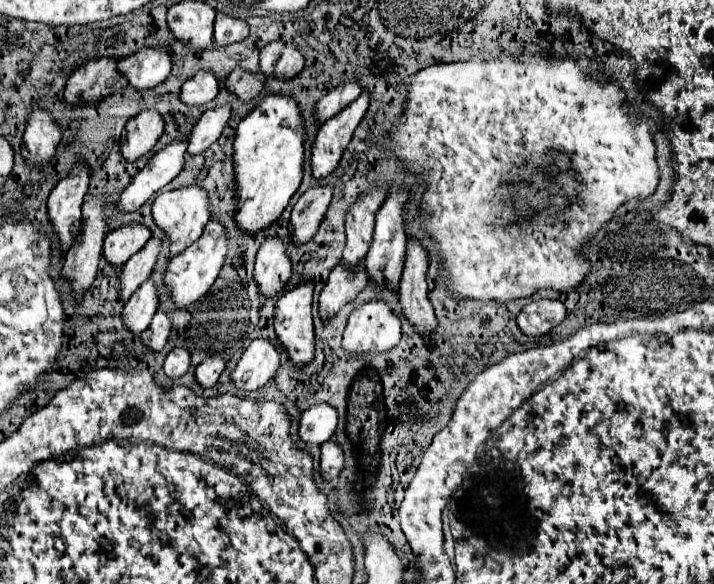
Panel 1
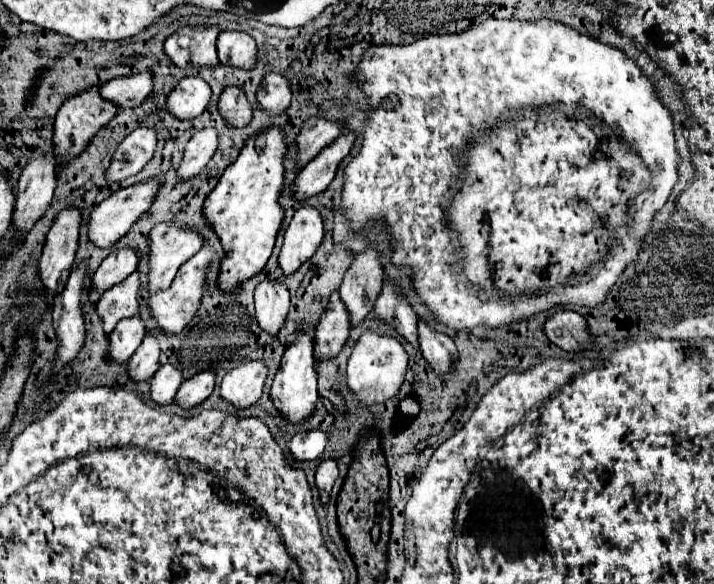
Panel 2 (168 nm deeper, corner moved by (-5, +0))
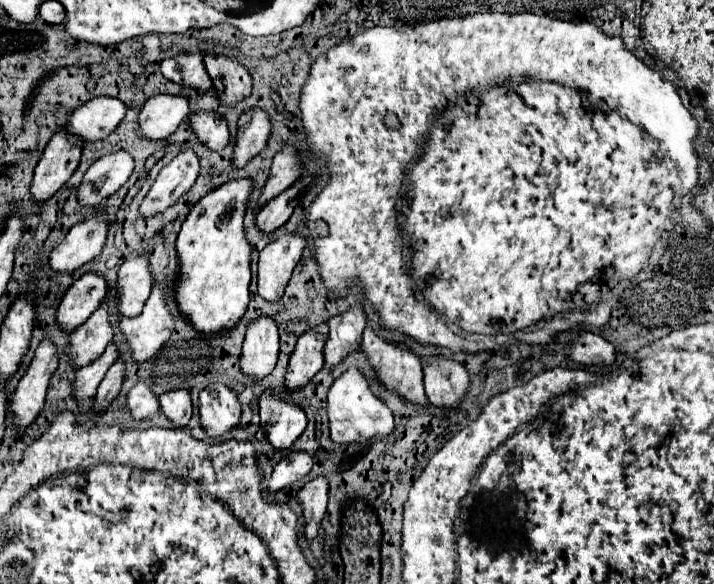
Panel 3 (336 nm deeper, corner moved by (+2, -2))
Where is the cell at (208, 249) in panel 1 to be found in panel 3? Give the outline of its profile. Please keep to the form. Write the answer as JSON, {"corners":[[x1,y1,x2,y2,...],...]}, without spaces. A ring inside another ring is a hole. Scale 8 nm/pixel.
{"corners":[[157,286,145,302,143,312,135,318,121,318,119,330,125,336,133,360,141,364,161,350,171,336,173,324,175,316,169,314,163,300,163,290]]}

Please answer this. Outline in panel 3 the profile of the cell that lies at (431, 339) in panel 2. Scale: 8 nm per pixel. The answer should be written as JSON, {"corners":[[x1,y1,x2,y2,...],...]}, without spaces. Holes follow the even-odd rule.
{"corners":[[431,358,425,366,425,394,437,408,459,408,469,390,469,374,463,364]]}

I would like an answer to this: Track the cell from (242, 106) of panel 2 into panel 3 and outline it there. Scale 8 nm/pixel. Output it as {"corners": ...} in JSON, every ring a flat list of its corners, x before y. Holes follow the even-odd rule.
{"corners":[[201,112,189,116,189,126,193,128,193,134,201,144,205,144,209,150,223,150,229,142,229,128,227,122,215,116,213,112]]}

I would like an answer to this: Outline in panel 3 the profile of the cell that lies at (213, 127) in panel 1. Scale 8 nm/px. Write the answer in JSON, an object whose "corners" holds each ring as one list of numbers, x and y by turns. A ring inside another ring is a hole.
{"corners":[[181,152,175,156,155,178,147,196,141,202,141,216,151,218,173,206,199,176,199,158,193,152]]}

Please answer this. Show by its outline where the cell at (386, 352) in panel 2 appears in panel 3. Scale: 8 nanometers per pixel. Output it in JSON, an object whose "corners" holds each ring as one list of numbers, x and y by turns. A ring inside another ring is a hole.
{"corners":[[351,368,333,382,327,398,327,418,331,440,337,444,365,444,369,440,389,436,389,432,393,430,391,410,373,396,367,380,357,368]]}

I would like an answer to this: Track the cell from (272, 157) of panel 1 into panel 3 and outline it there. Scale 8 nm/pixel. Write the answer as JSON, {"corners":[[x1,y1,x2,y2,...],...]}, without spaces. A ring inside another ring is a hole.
{"corners":[[233,180,217,190,211,190,189,212,177,236,177,284,175,302,183,318,197,332,207,336,233,330,249,304,249,254,251,246,245,240,243,216,251,194,251,180]]}

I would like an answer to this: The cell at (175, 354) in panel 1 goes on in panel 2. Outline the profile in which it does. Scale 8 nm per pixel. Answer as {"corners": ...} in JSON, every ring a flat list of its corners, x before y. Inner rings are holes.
{"corners":[[174,364,160,366,160,370,150,380,152,400,158,404,170,404,176,396,176,390,182,386,182,382,184,382,184,378,182,378,180,368,176,368]]}

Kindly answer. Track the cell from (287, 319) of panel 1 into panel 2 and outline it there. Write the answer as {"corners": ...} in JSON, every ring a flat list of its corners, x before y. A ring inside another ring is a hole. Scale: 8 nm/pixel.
{"corners":[[300,330,300,334,296,334,296,342,290,342,286,346,282,366,280,366,280,370,274,378,272,392,270,392,274,406,290,422,302,422,304,418,308,418,314,412,314,406,316,406,316,400,318,400,316,364,318,364,318,360,314,358,314,334,310,330]]}

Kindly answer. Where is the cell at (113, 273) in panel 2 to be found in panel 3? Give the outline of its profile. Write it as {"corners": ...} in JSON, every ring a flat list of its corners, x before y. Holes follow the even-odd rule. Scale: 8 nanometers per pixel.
{"corners":[[85,274,73,282,73,286,65,292,55,320,63,332,73,332,81,326,103,302,107,292,105,278,99,274]]}

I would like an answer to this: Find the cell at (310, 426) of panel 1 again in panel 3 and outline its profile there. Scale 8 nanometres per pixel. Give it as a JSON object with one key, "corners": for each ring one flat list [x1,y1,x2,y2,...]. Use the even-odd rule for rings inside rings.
{"corners":[[291,452,287,458,283,458,273,474,271,474,271,480,267,484,267,492,281,492,281,490,287,490,291,488,295,482,303,480,309,470,313,466,313,460,307,452]]}

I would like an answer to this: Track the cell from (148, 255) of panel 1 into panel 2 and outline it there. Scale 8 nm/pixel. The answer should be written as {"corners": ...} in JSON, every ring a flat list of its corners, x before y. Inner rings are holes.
{"corners":[[132,272,126,280,112,286,98,300,98,312,108,334,122,318,130,318,138,312,138,292,140,292,140,272]]}

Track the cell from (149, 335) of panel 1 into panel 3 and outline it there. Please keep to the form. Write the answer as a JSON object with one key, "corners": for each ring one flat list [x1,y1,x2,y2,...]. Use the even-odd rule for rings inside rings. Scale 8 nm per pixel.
{"corners":[[117,360,109,372,105,374,105,378,101,380,99,388,97,388,97,396,93,400,93,410,95,412,105,412,107,406,111,404,111,400,119,394,121,390,121,384,123,384,123,370,125,370,125,364,121,360]]}

